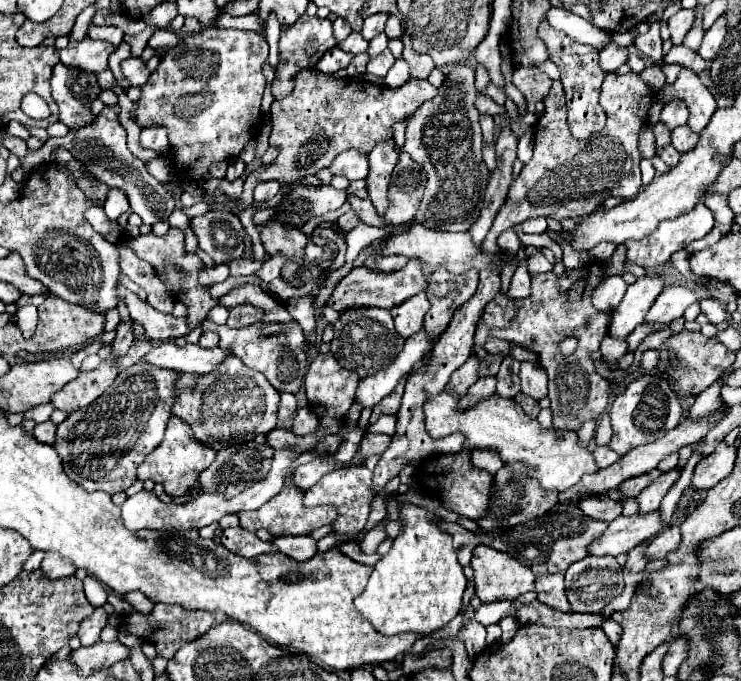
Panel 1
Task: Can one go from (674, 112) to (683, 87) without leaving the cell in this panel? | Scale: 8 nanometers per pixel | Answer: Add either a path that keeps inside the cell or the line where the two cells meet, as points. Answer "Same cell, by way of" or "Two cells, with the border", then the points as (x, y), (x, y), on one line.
Two cells, with the border (665, 105), (673, 99), (684, 103), (689, 110), (687, 124)

